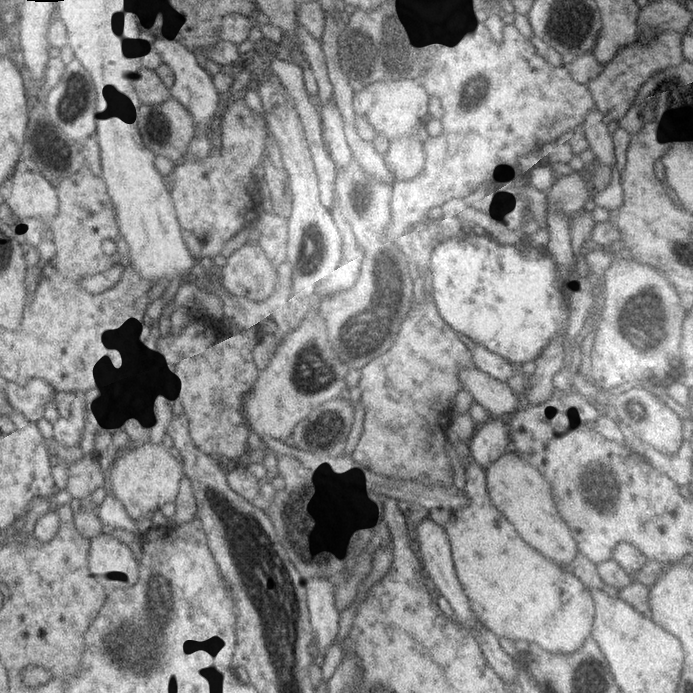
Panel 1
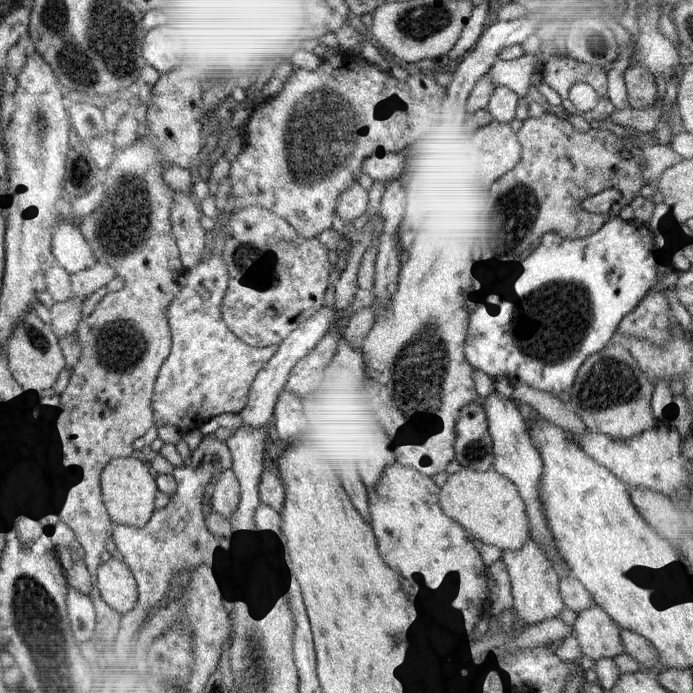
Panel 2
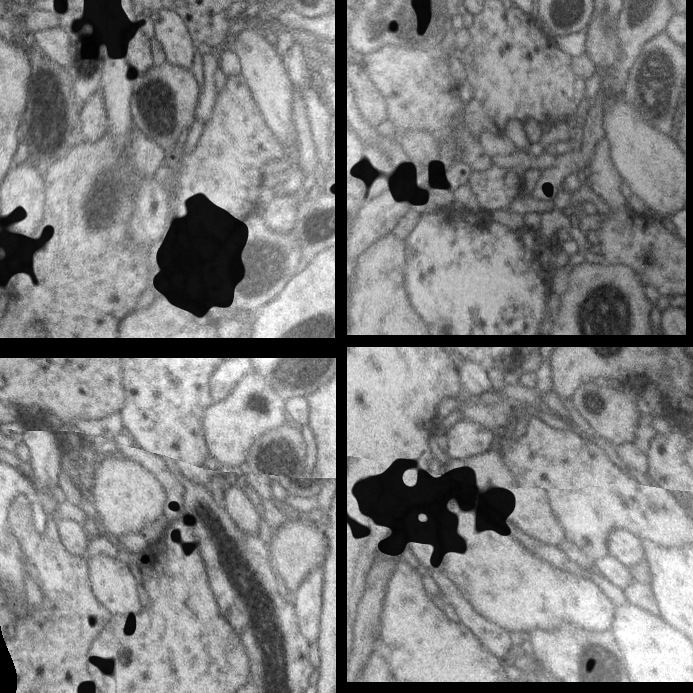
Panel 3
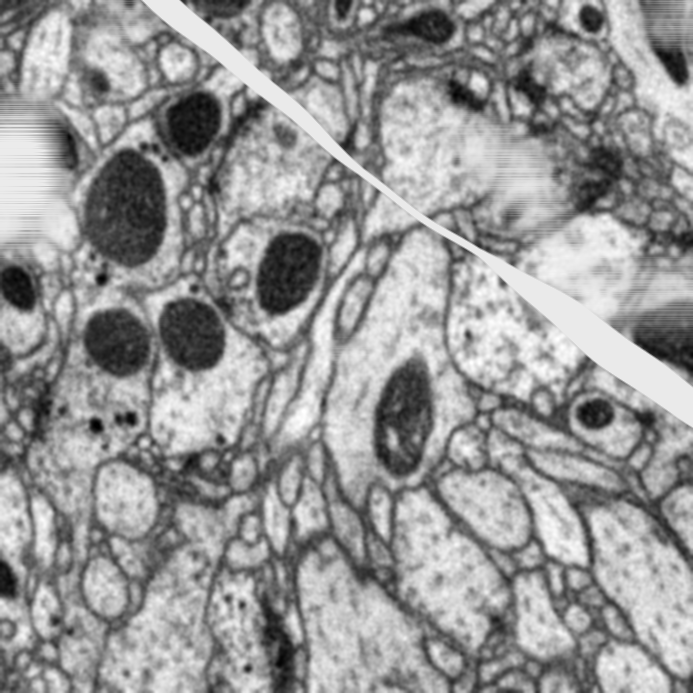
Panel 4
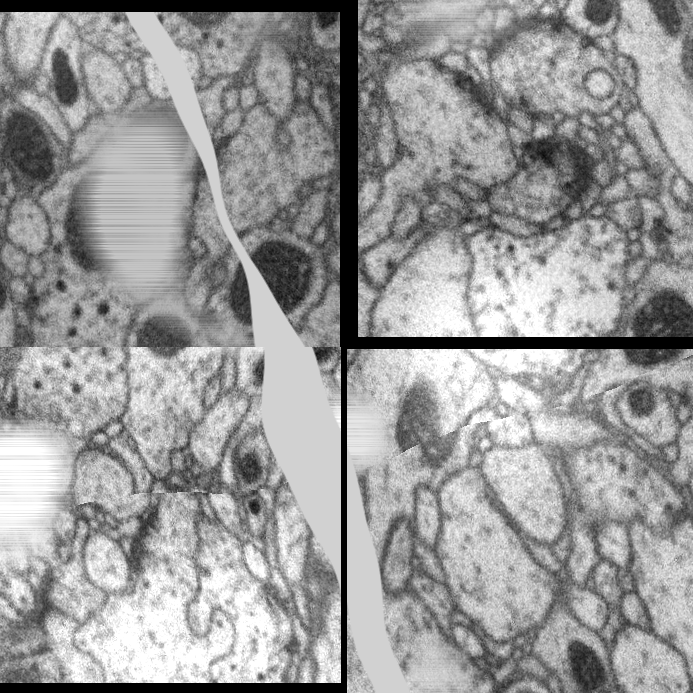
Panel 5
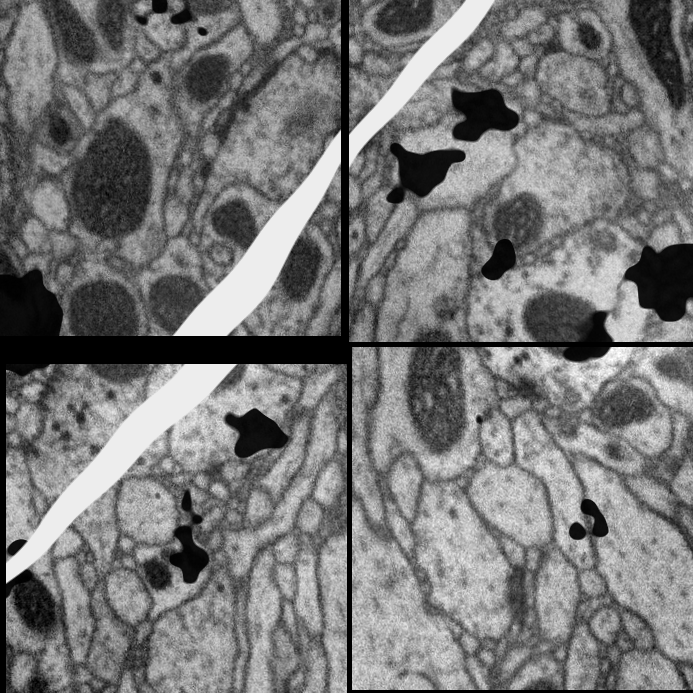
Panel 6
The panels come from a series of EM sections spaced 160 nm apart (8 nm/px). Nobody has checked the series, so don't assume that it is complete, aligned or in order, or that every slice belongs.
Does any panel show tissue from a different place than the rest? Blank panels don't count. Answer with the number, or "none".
none

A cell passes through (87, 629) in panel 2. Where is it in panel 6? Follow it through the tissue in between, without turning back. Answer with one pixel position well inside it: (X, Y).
(80, 621)

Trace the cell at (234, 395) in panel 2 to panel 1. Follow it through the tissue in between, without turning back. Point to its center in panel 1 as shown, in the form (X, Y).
(216, 368)

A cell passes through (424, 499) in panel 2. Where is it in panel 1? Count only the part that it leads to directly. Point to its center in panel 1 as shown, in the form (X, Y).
(514, 591)

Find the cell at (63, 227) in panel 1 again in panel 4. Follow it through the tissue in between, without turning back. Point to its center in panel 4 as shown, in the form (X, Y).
(128, 204)

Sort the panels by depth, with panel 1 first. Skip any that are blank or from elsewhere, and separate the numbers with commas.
1, 3, 5, 4, 6, 2

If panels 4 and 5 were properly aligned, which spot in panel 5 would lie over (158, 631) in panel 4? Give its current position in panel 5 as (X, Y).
(162, 609)

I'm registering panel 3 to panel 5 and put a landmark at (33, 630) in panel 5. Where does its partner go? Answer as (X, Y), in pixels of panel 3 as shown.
(48, 654)

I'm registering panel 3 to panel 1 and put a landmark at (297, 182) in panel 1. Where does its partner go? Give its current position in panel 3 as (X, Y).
(287, 162)

